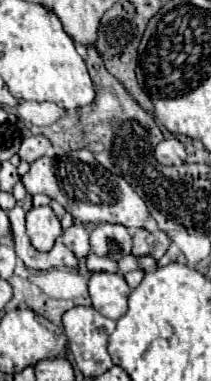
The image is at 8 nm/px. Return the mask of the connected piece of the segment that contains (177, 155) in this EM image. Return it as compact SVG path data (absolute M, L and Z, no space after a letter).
M164 139L162 143L156 145L154 157L162 165L182 165L184 159L186 159L186 151L184 151L184 145L178 139Z

